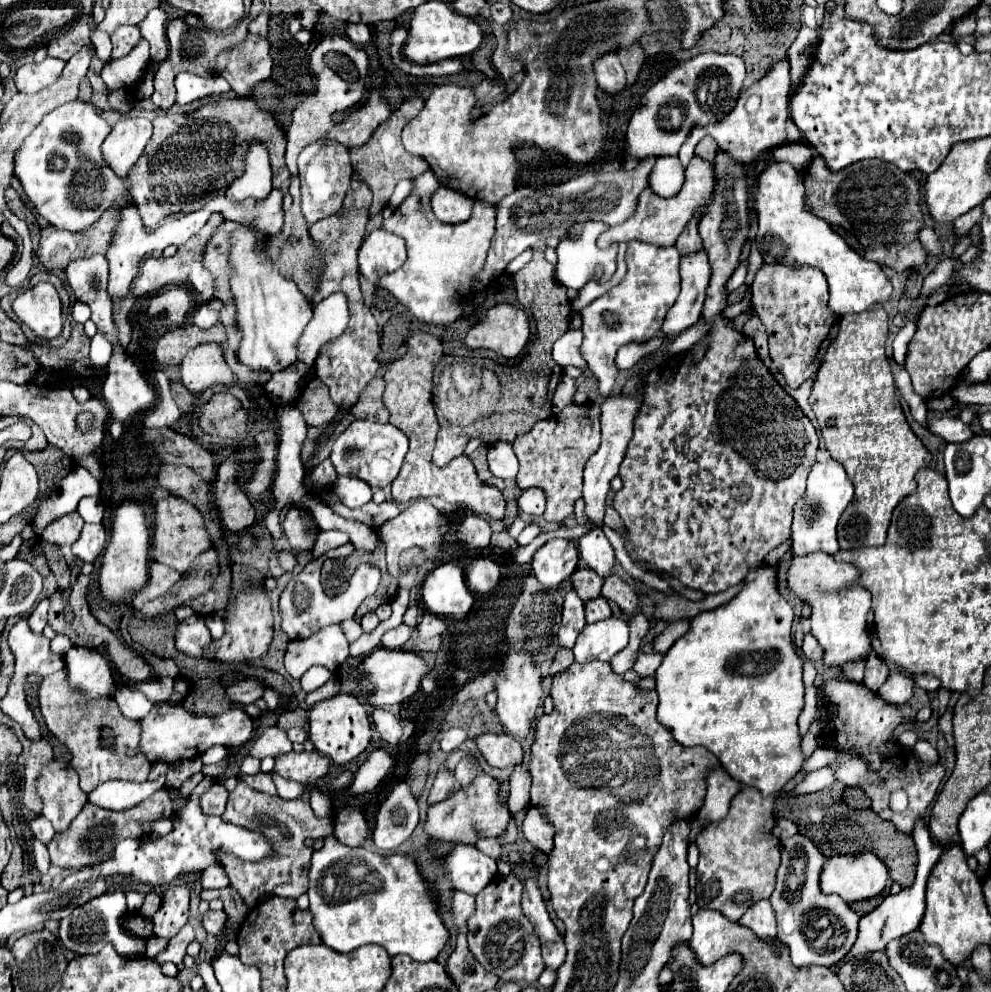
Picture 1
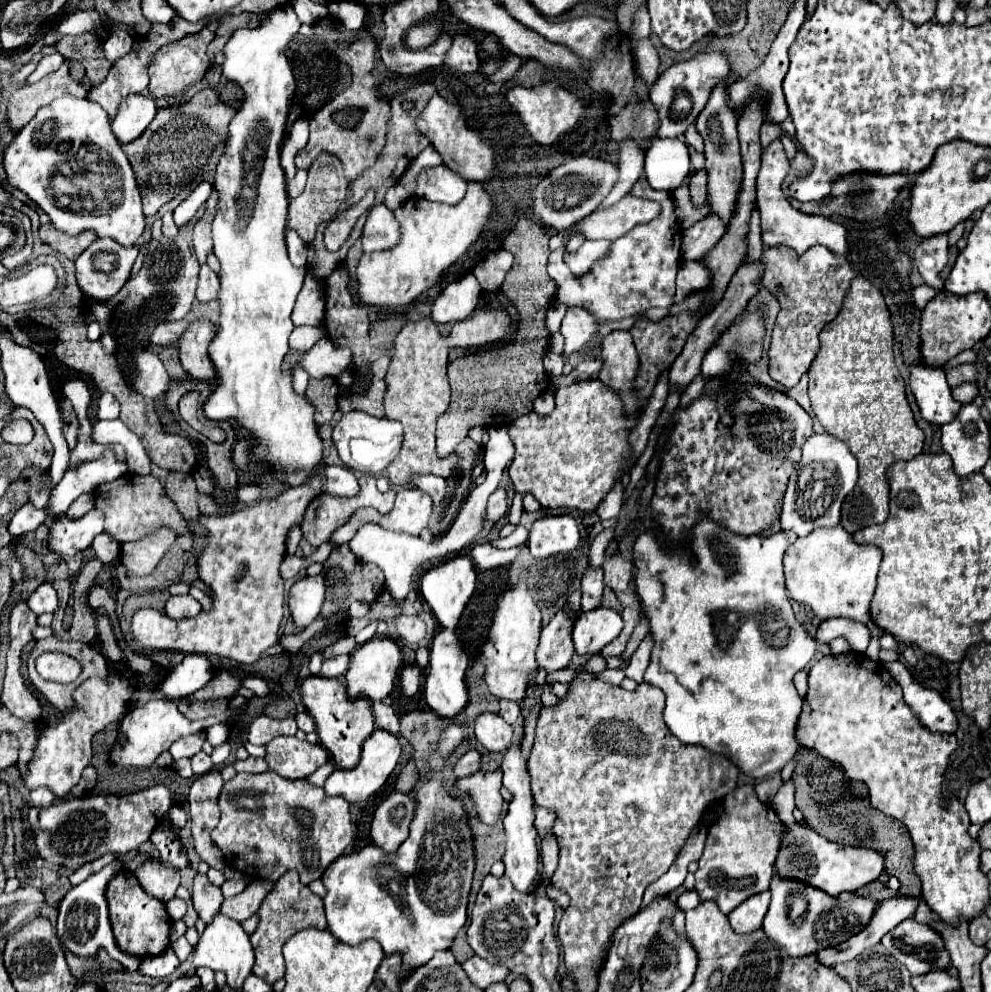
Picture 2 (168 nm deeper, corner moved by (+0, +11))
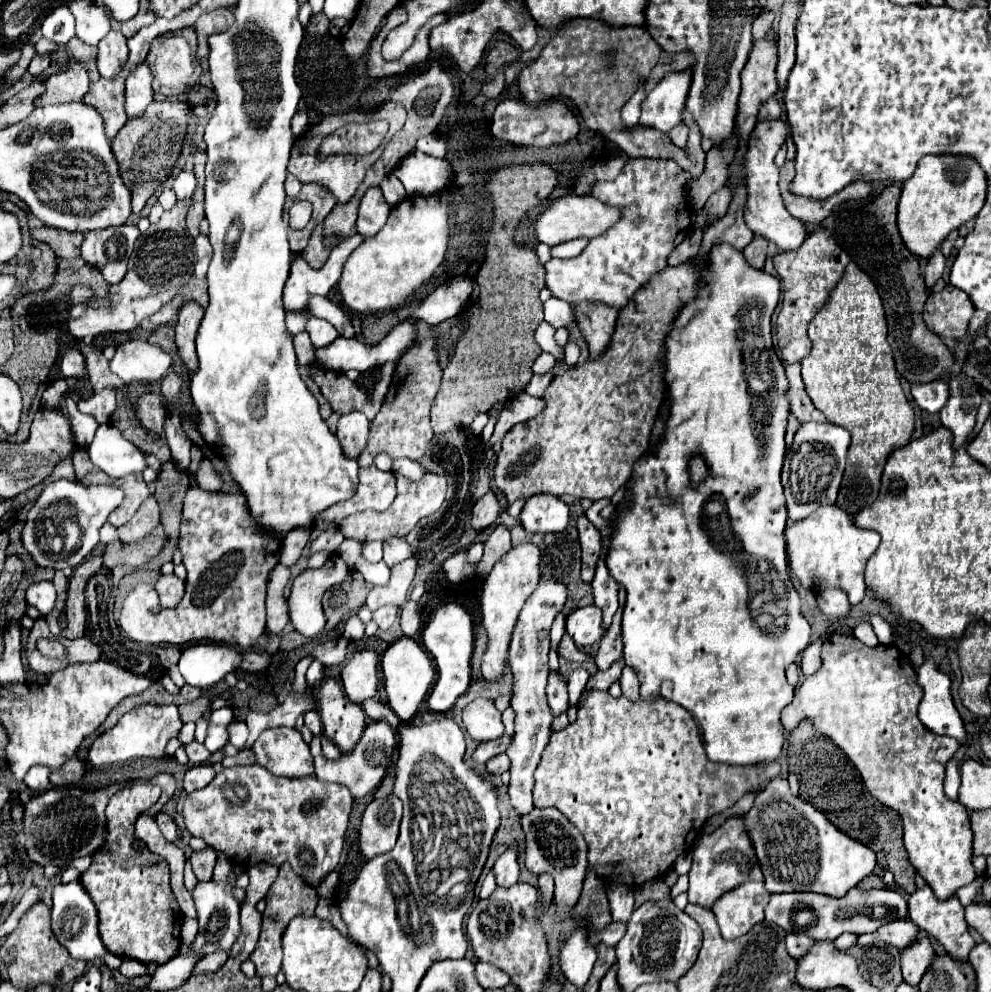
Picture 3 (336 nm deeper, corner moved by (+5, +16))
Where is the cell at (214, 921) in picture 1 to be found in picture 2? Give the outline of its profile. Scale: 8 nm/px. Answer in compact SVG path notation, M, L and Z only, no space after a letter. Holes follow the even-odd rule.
M197 873L195 877L195 883L193 883L193 905L195 905L195 911L199 915L199 919L209 925L215 917L215 913L219 911L223 903L223 895L221 895L221 889L211 885L207 881L207 875L201 875Z

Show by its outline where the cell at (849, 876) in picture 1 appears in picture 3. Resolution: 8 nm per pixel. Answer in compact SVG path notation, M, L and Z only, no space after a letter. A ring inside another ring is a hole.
M786 778L770 780L768 786L756 794L754 806L744 816L744 828L748 832L752 846L754 846L758 864L760 864L762 874L764 874L764 884L766 884L766 890L770 894L818 892L818 894L826 894L832 898L842 898L848 894L848 890L858 886L858 882L862 878L872 874L872 870L876 866L876 854L872 848L864 846L862 842L850 838L840 828L836 828L828 820L826 812L814 808L812 804L802 800L800 796L794 796L788 788Z

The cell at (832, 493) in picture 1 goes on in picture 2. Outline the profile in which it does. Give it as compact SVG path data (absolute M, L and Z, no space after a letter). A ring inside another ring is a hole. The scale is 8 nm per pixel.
M813 433L803 445L803 457L791 473L791 481L783 499L781 527L797 533L799 537L809 535L819 527L837 527L841 517L841 503L857 483L857 461L847 451L847 445L829 433Z

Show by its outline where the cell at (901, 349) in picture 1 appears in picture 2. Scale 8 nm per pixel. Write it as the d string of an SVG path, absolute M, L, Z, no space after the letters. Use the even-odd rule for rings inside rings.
M915 363L909 365L909 387L917 397L921 417L929 423L951 423L963 407L951 397L951 387L947 385L943 369L927 369Z

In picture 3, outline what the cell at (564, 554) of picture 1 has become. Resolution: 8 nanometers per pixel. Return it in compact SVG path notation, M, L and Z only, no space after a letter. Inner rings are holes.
M552 494L530 496L522 508L520 522L526 532L562 532L568 526L568 506Z

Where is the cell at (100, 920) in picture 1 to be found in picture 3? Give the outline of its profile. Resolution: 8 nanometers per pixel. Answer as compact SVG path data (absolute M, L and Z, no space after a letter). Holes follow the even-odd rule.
M74 880L70 884L58 884L52 892L52 932L58 938L58 942L74 956L80 960L88 960L92 962L96 956L104 956L104 964L114 964L114 970L120 968L122 958L114 956L112 952L106 950L106 946L102 944L100 936L98 936L98 914L96 908L90 900L90 896L86 896L86 890L82 888L80 880Z

